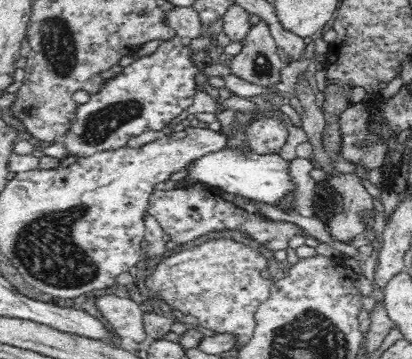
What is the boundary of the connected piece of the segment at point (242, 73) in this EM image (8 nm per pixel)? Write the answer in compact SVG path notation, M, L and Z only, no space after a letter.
M259 20L258 24L251 24L241 44L242 49L232 59L227 72L245 82L275 88L281 80L283 62L277 53L278 46L267 23Z

